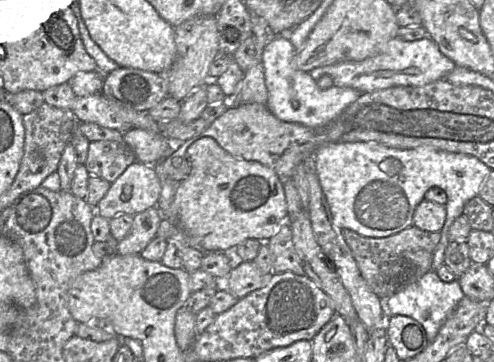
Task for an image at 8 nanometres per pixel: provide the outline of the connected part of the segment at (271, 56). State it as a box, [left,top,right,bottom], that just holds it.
[261,36,360,127]

